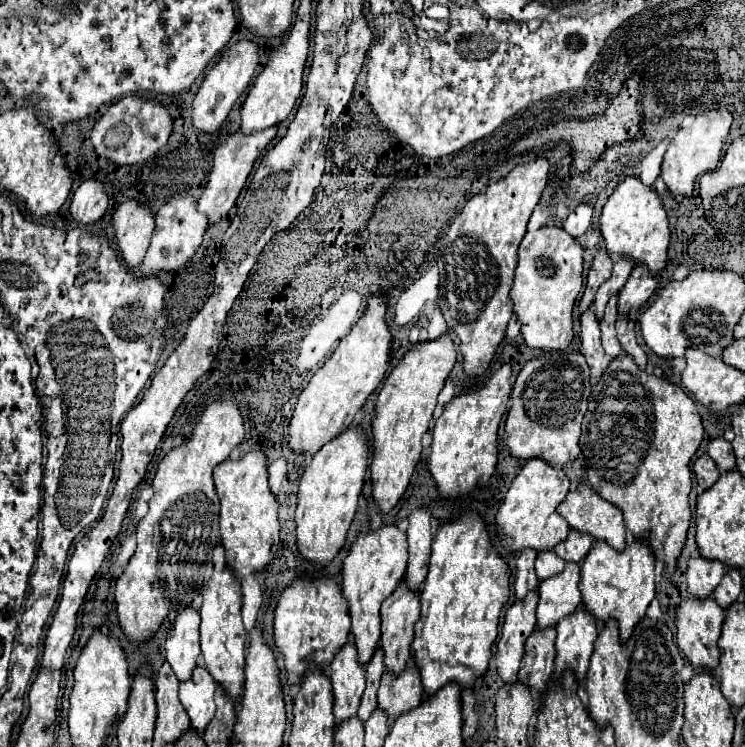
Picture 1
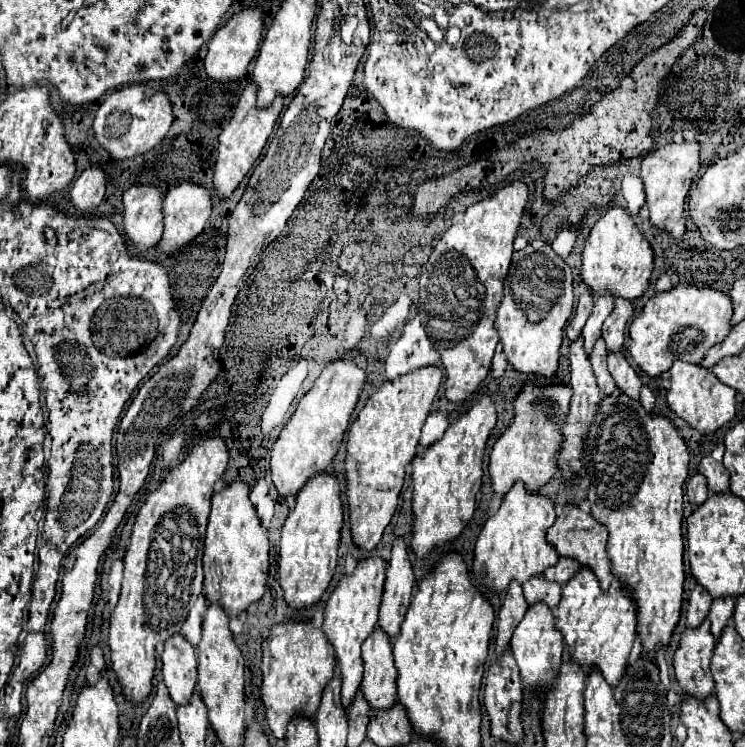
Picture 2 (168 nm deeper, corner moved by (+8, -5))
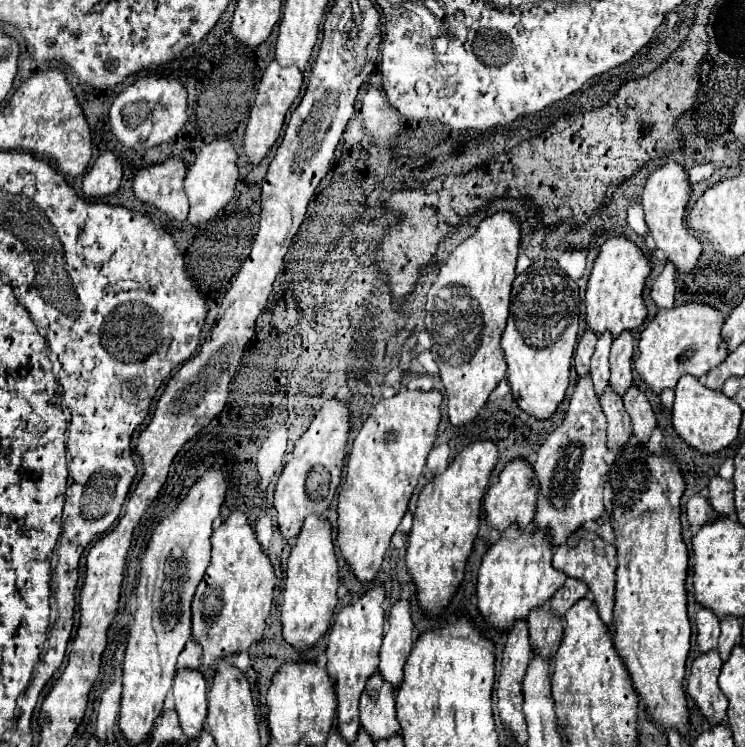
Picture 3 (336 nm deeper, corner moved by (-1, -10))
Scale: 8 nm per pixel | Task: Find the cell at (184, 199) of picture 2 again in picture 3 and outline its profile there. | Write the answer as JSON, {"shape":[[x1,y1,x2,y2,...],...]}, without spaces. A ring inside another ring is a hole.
{"shape":[[216,140,200,150,200,154,196,156,196,162,192,164,192,168,188,170,186,180,184,180,184,192,190,200,188,222,192,226,214,220,228,206,228,202,234,196,234,184,238,178,236,160,238,160,238,154,230,140]]}

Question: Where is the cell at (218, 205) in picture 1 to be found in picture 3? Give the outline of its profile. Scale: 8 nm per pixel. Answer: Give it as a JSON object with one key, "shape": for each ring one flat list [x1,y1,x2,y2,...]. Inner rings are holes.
{"shape":[[276,62,268,64,268,68,264,70,264,76,258,84,258,92,256,92,256,98,254,98,254,104,250,110,250,120,248,120,248,126,244,132,244,140,242,140,242,154,248,158,248,162,258,164,268,156,270,148,274,146,274,142,278,140,278,136,282,132,286,112,290,110,290,106,296,102,296,98,300,94,300,86,302,86,302,74,296,66,282,68]]}

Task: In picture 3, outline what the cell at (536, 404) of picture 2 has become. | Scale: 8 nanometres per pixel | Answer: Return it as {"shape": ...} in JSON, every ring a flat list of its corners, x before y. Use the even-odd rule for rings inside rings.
{"shape":[[514,458,504,466,504,470,498,476,498,482,488,490,484,498,488,524,492,528,498,528,500,532,506,530,506,526,510,526,512,522,516,522,520,528,532,528,538,494,540,494,540,488,536,488,536,472,532,472,532,464,526,458]]}

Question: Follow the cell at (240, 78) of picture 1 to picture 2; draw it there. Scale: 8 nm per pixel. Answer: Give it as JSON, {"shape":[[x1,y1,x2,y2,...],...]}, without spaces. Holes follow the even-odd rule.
{"shape":[[251,7,235,13,225,25,219,27,219,31,215,31,215,37,209,41,209,51,205,57,205,69,209,77,213,77,213,81,219,83,229,83,243,77,259,49,261,33,263,33,263,9]]}

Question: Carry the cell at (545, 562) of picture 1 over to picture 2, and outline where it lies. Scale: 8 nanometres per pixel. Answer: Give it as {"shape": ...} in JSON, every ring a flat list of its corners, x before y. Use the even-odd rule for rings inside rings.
{"shape":[[543,577,529,579,523,585,523,595,529,607,535,603,547,603,549,609,555,609,561,599,561,587,559,583,547,583]]}

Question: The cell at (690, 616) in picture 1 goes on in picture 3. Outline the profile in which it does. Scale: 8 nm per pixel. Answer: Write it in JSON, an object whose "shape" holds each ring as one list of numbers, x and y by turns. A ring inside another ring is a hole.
{"shape":[[718,650,696,656,690,666,690,676,686,684,688,696,696,702,710,724,720,724,726,718,728,700,718,688,720,668,722,660,718,656]]}

